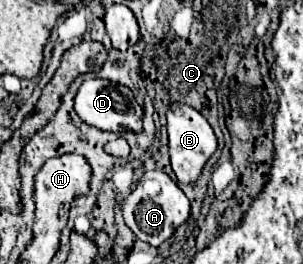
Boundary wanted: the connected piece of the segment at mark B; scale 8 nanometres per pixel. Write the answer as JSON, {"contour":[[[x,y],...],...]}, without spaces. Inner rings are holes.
{"contour":[[[171,103],[167,109],[167,131],[169,131],[169,155],[171,155],[171,167],[177,175],[177,181],[181,183],[195,183],[205,161],[215,153],[217,149],[217,137],[207,123],[207,119],[193,107],[185,103]]]}

